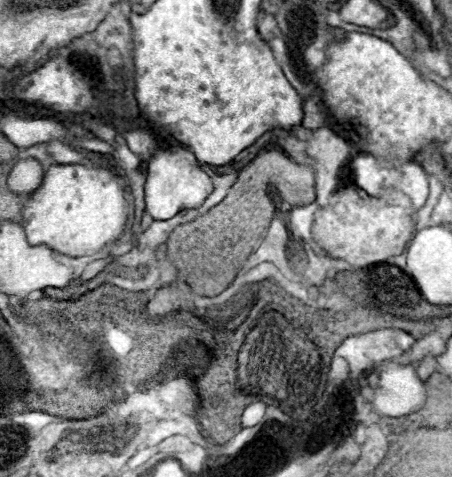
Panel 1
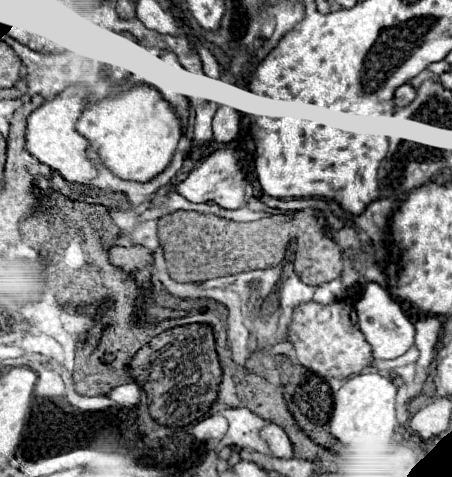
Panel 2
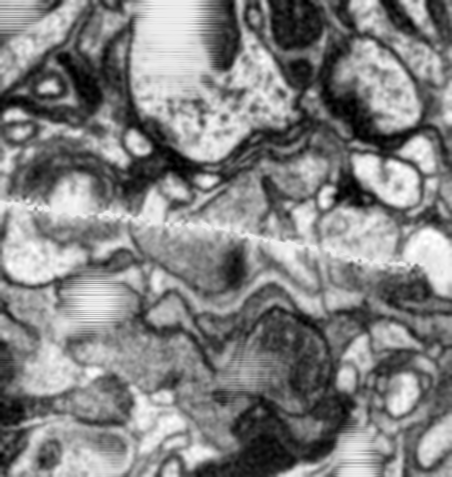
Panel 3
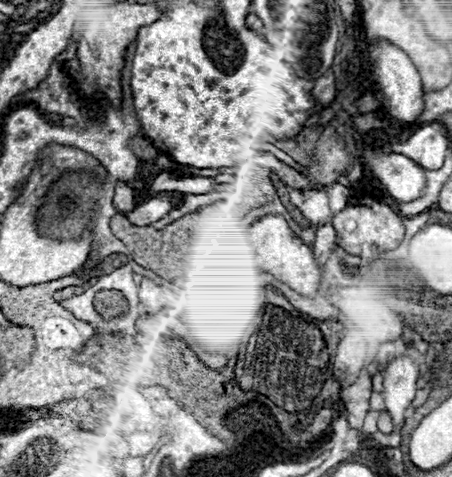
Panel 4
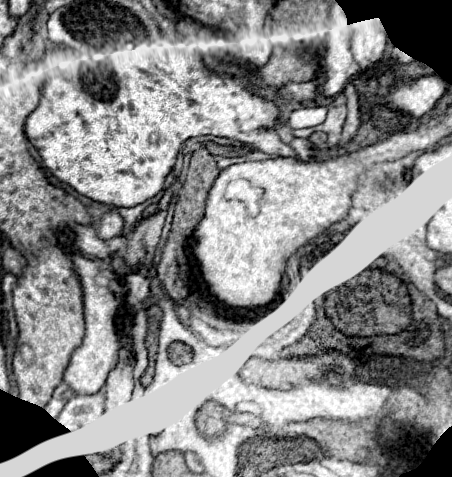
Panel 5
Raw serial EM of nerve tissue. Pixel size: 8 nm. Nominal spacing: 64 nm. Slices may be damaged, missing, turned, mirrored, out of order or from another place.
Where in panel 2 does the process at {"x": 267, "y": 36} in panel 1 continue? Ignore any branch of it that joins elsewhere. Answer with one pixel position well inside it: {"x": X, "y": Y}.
{"x": 404, "y": 95}

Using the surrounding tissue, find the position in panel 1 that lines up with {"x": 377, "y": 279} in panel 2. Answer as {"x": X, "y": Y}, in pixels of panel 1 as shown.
{"x": 356, "y": 150}

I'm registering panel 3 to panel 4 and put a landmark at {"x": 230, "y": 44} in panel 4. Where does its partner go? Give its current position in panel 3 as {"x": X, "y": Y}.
{"x": 226, "y": 39}

